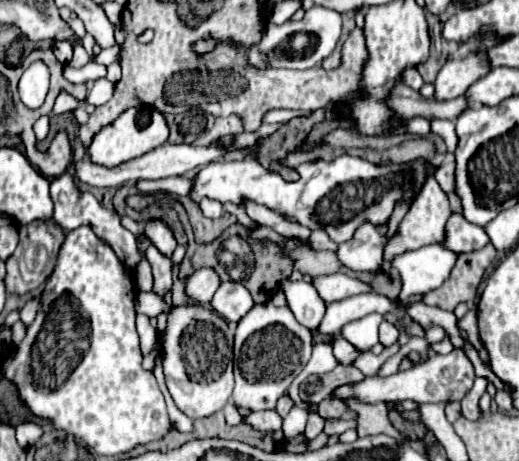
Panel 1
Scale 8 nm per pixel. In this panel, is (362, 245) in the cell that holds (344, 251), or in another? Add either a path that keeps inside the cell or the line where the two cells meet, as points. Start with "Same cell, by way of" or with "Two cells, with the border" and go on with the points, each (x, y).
Same cell, by way of (353, 254)

